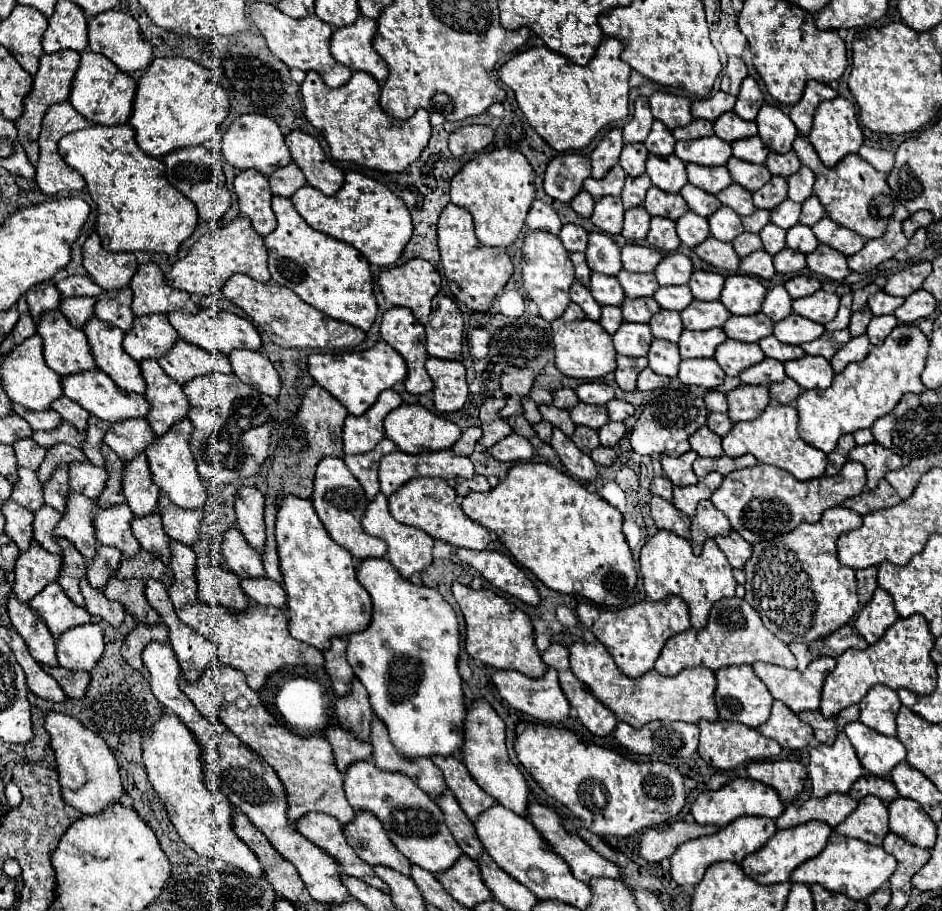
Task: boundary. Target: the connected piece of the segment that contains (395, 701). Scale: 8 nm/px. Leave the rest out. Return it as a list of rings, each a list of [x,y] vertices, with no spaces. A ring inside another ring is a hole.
[[[362,559],[356,577],[360,585],[372,597],[372,621],[362,633],[352,633],[348,637],[348,663],[354,669],[354,675],[362,681],[368,691],[370,705],[374,713],[386,723],[390,739],[400,755],[414,757],[432,757],[432,755],[456,755],[464,741],[464,693],[462,677],[458,675],[458,651],[460,651],[460,633],[454,609],[444,601],[444,597],[426,585],[414,585],[394,569],[394,565],[382,559]]]

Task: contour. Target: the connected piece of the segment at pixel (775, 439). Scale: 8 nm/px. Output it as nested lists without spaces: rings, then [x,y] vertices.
[[[768,405],[762,415],[754,421],[742,421],[732,427],[732,431],[722,439],[724,455],[728,457],[742,457],[746,453],[754,455],[760,463],[780,467],[792,473],[798,481],[810,481],[824,475],[828,465],[828,457],[804,443],[798,435],[798,413],[792,405]]]

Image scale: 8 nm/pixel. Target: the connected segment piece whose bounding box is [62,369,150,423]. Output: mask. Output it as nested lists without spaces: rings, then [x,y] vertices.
[[[92,369],[92,371],[80,371],[74,375],[66,375],[62,377],[62,391],[68,399],[72,399],[74,403],[78,403],[80,407],[84,407],[90,415],[98,415],[104,421],[122,421],[122,419],[130,419],[130,417],[146,417],[148,413],[148,401],[144,401],[142,395],[138,393],[130,393],[120,389],[106,373],[102,373],[100,369]]]

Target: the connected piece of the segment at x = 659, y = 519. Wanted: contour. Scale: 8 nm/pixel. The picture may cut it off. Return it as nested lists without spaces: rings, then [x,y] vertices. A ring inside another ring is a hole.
[[[652,497],[650,499],[650,515],[658,529],[666,529],[684,539],[690,539],[690,519],[686,515],[682,515],[672,503],[668,503],[660,497]]]

